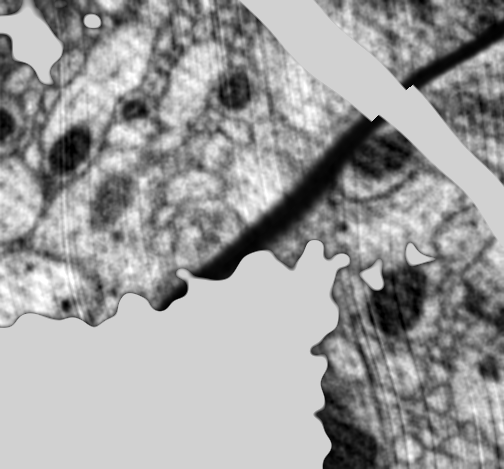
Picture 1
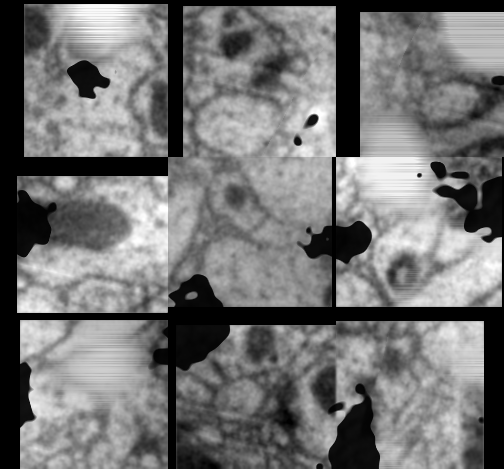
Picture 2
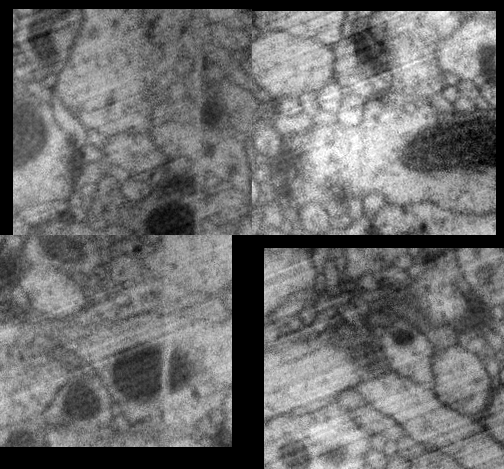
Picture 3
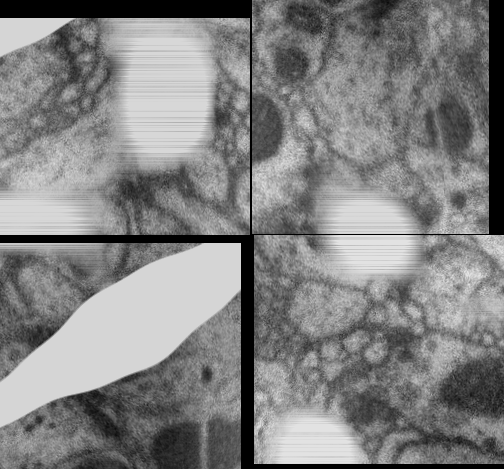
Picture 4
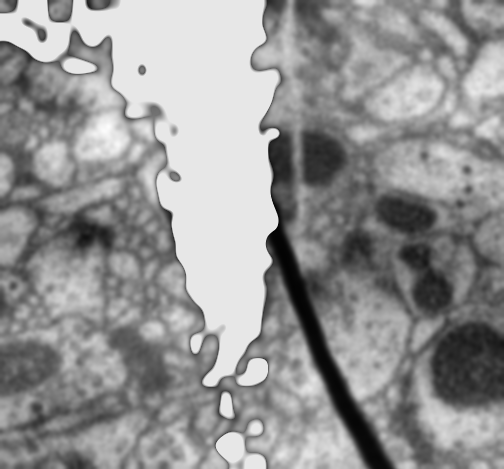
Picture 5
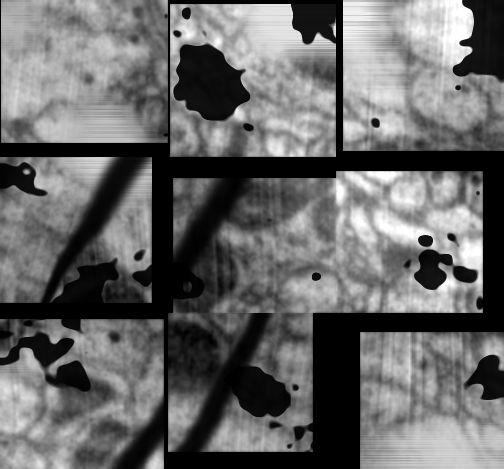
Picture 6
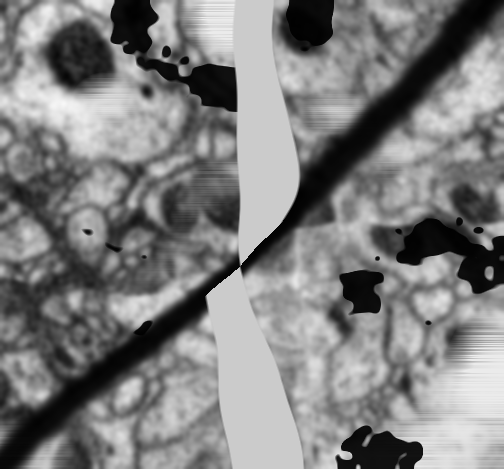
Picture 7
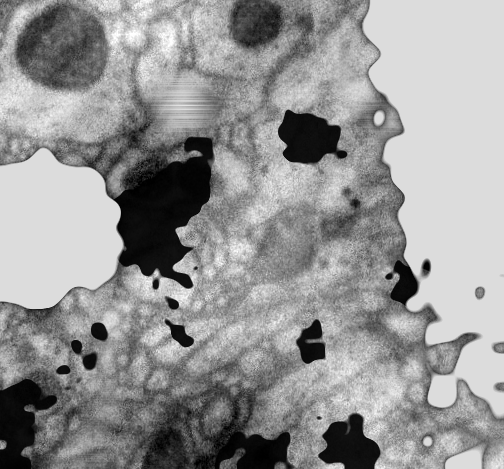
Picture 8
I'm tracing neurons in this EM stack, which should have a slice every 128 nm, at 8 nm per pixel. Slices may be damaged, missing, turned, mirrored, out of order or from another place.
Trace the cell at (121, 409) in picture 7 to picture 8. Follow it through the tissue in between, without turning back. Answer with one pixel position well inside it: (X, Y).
(219, 412)

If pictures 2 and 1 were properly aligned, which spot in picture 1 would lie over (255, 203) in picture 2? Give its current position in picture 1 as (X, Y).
(256, 103)

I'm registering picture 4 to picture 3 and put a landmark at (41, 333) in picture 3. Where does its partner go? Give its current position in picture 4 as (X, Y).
(36, 334)

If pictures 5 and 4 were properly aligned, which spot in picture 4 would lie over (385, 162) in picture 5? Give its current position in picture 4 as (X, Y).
(114, 436)

